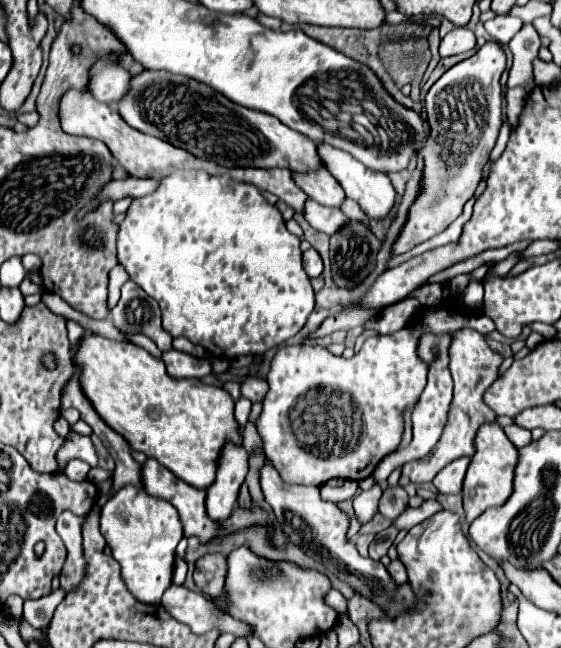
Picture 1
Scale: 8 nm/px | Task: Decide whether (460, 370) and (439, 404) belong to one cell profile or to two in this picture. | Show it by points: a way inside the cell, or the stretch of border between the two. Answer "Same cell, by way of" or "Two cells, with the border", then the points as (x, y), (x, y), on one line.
Two cells, with the border (423, 456), (429, 455), (429, 452), (439, 441), (447, 423), (447, 414), (453, 397), (454, 384), (452, 383), (448, 355), (452, 338), (451, 334)

